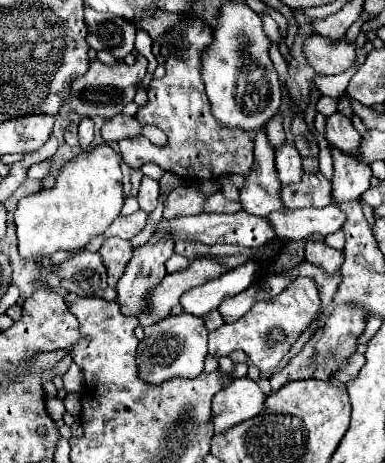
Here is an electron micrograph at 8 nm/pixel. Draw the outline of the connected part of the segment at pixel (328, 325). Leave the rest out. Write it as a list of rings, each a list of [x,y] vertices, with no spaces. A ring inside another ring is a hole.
[[[348,303],[344,307],[336,307],[336,311],[332,311],[332,315],[326,319],[326,323],[320,329],[316,329],[316,333],[302,347],[302,351],[294,355],[284,369],[270,375],[272,391],[280,389],[290,381],[300,381],[300,379],[334,381],[334,373],[342,369],[348,363],[348,357],[356,353],[356,341],[366,329],[366,319],[368,319],[368,311],[364,311],[364,307],[348,307]]]

